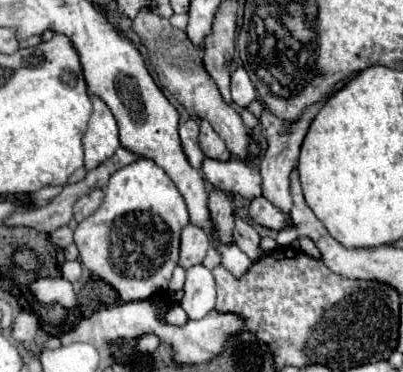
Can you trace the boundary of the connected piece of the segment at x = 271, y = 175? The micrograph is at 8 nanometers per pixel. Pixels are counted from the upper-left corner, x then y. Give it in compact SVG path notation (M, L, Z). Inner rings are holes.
M320 102L320 104L316 104L316 106L310 106L310 108L304 112L304 116L300 118L300 122L296 122L296 124L286 124L286 122L278 120L268 108L262 110L260 126L262 126L262 132L264 132L266 140L268 140L268 150L266 150L264 156L260 158L258 170L260 170L262 180L264 180L264 198L266 198L268 202L272 202L276 208L280 208L284 214L288 214L290 208L292 208L290 180L288 180L290 170L298 164L300 144L302 144L302 140L304 140L304 136L306 136L306 130L308 130L308 126L310 126L310 120L316 116L316 112L320 110L322 104L324 104L324 102Z

